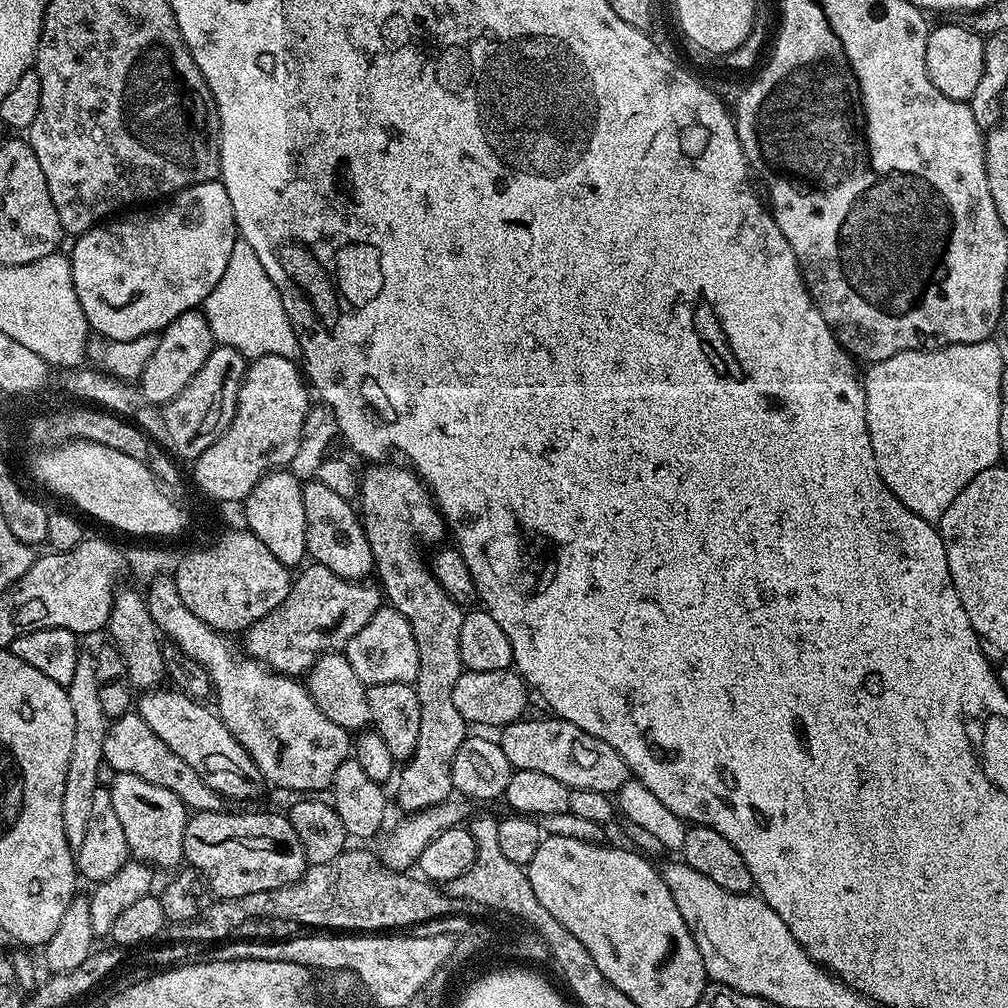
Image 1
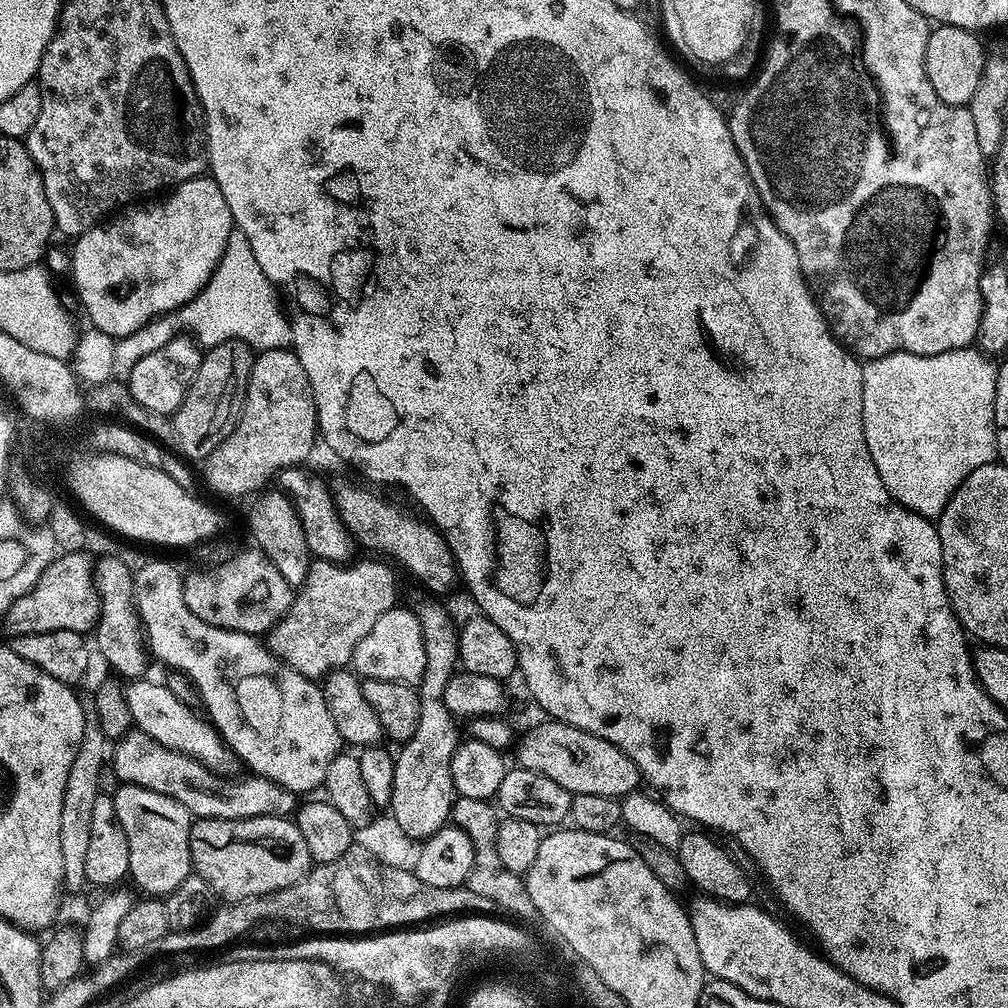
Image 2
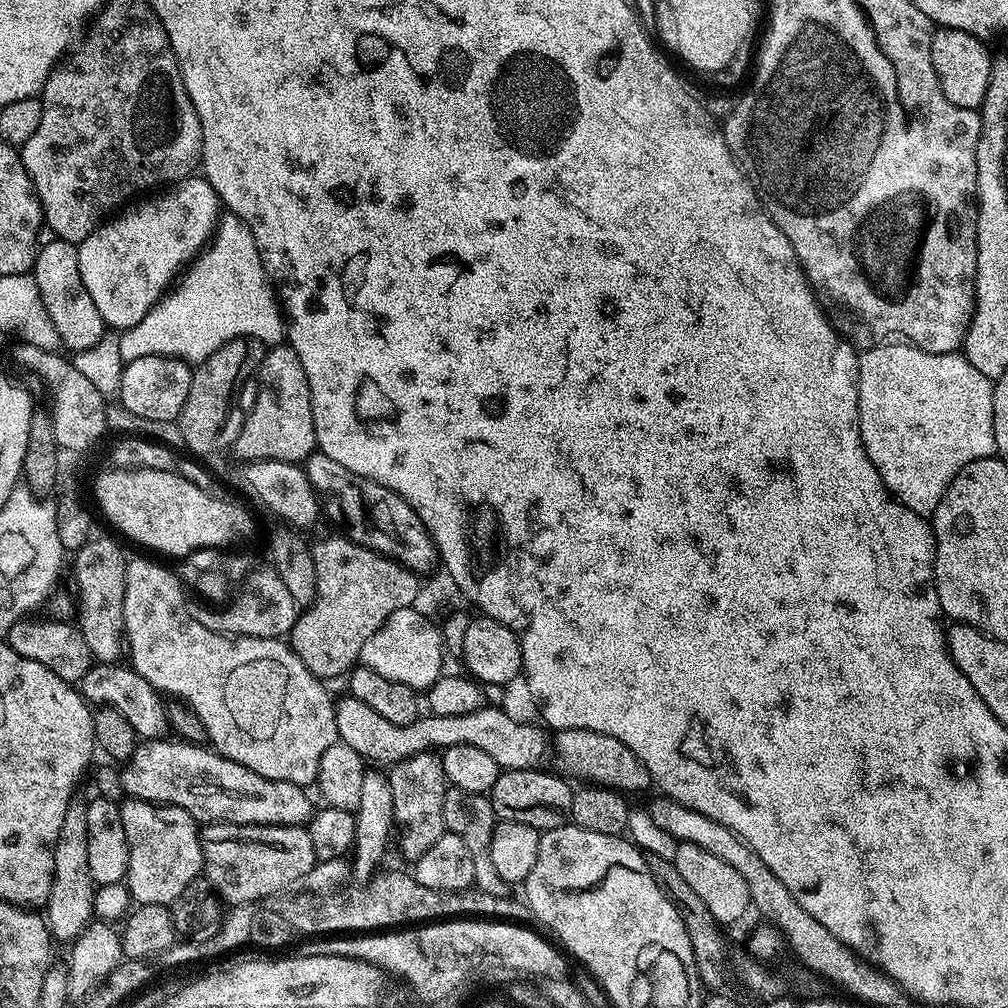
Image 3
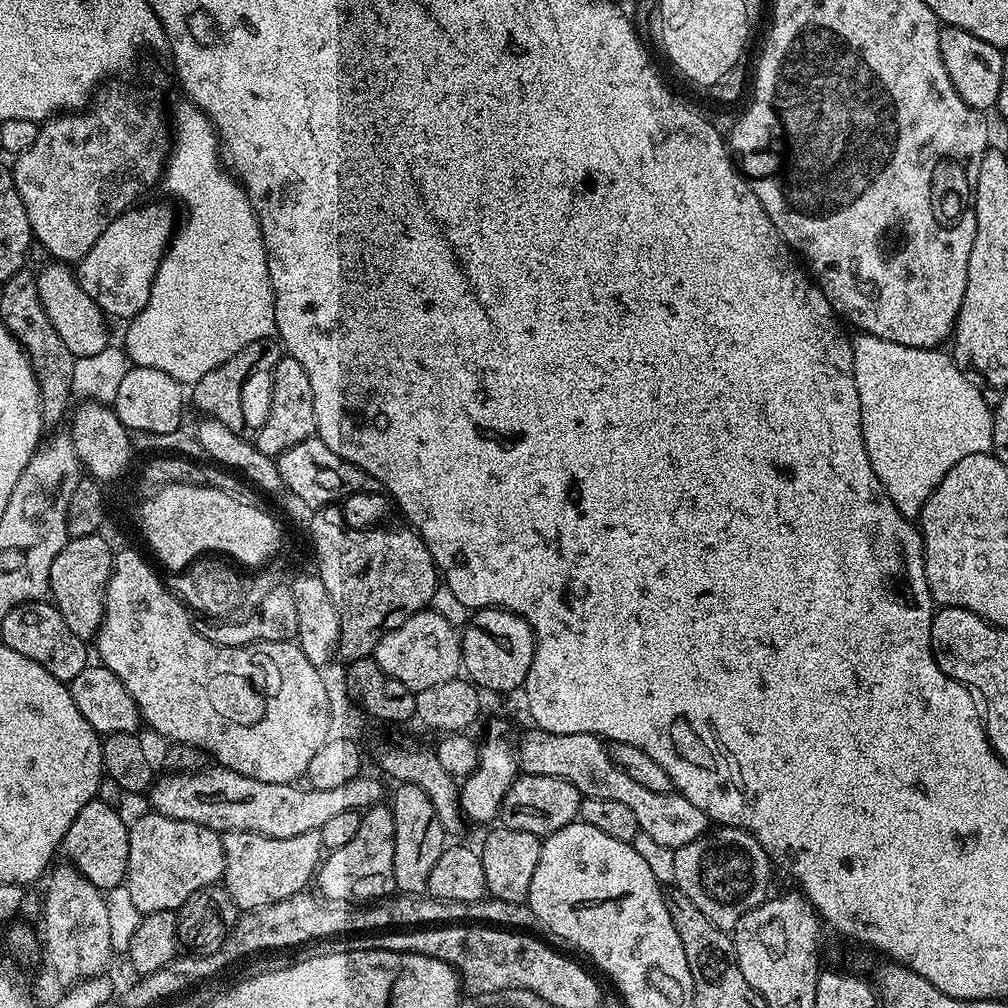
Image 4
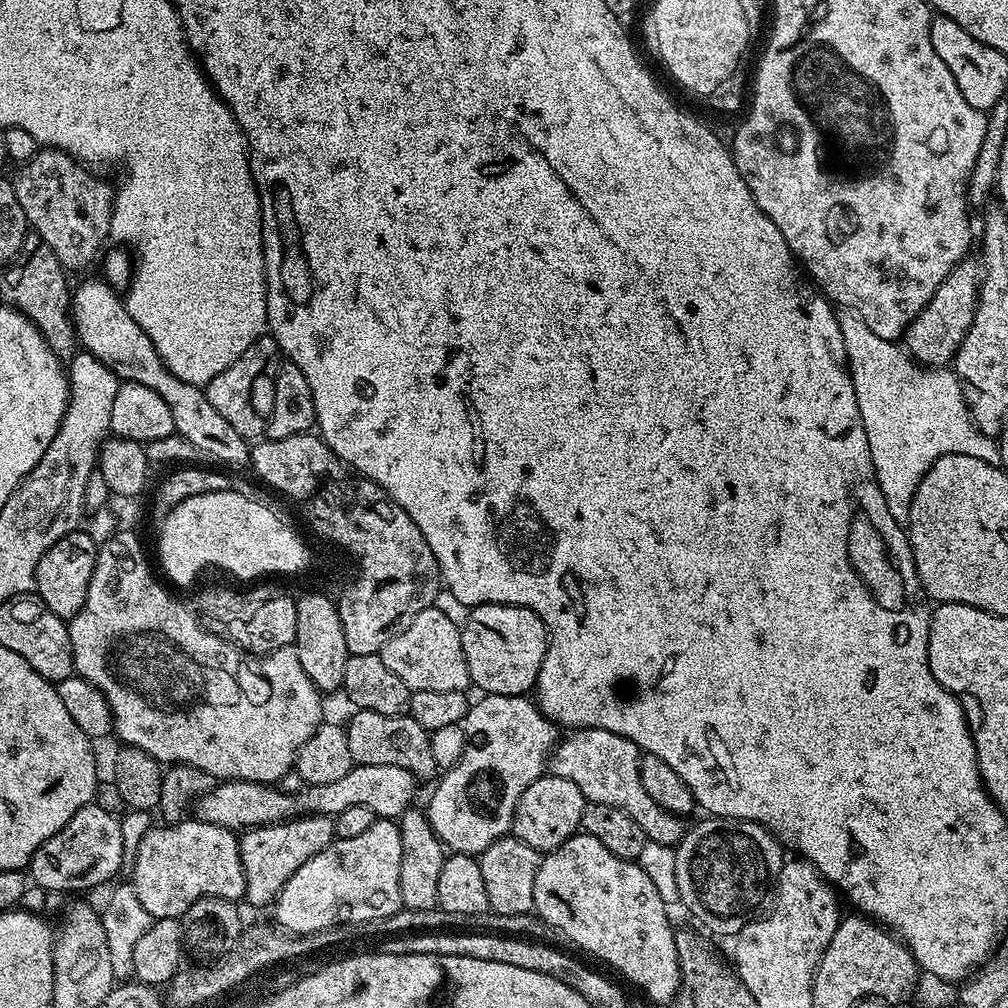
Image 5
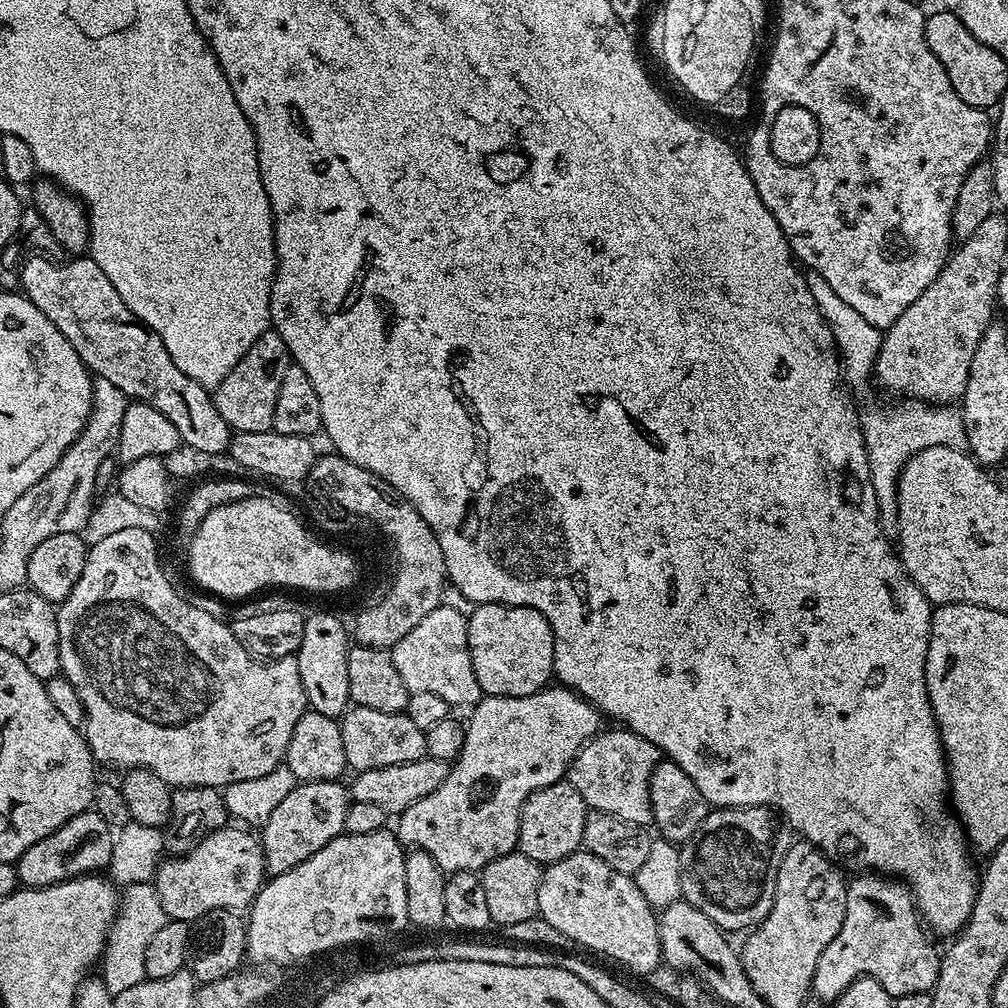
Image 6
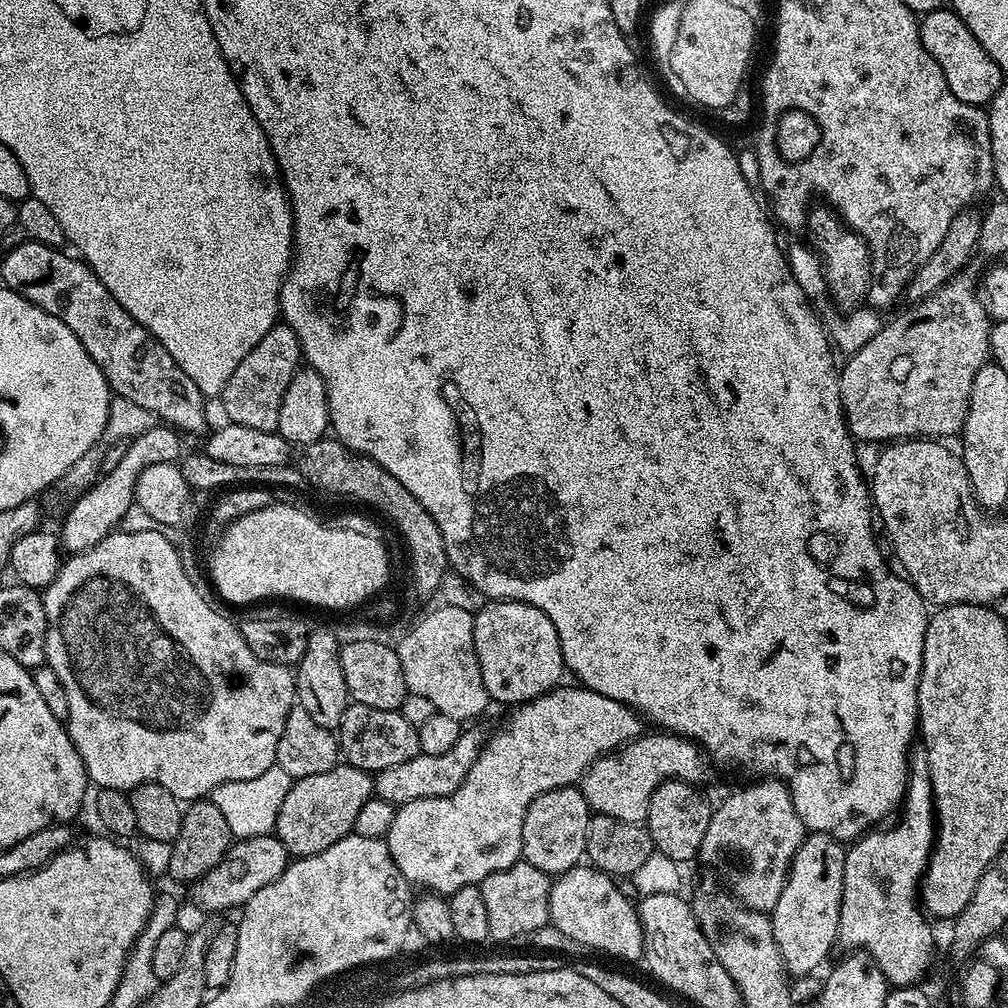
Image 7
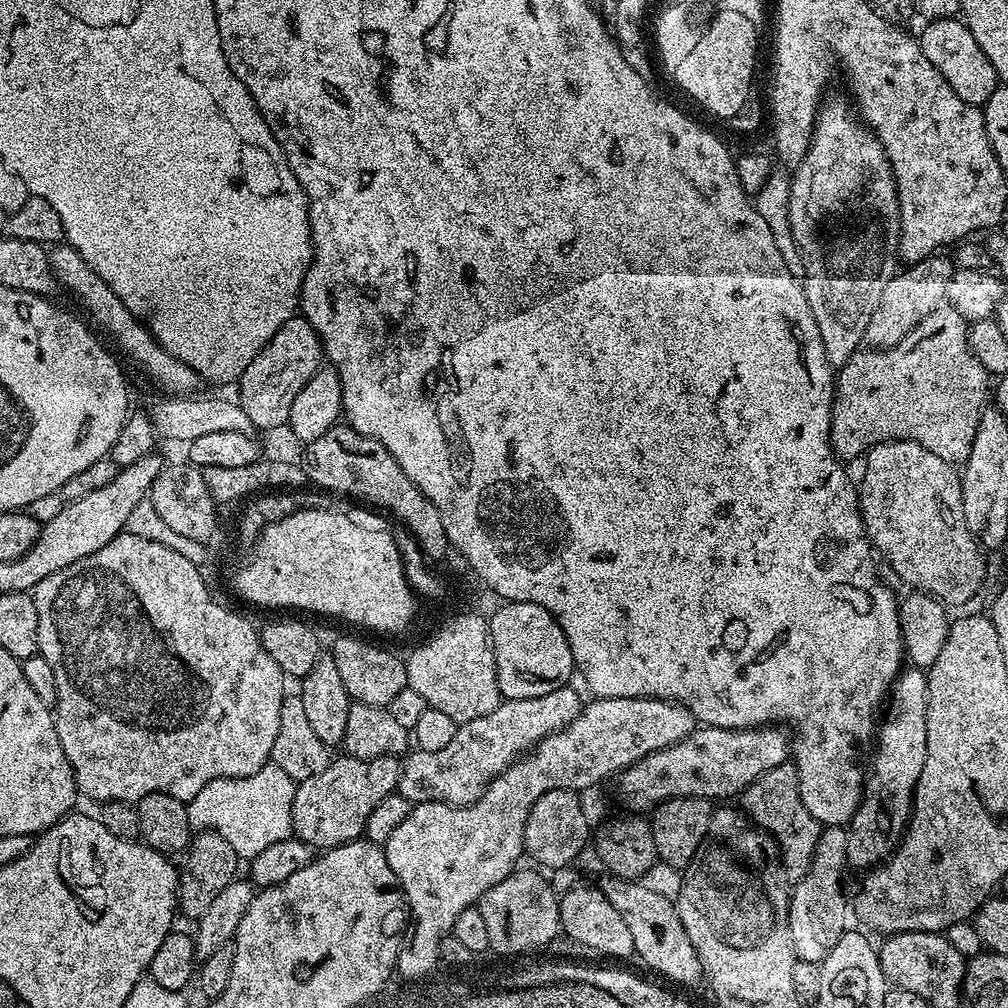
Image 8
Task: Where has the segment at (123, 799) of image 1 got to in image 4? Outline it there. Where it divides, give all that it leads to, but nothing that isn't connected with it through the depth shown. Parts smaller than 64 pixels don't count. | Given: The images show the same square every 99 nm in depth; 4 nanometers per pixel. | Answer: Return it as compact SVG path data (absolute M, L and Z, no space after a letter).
M148 810L145 816L131 821L128 837L130 854L126 886L130 890L130 899L141 914L176 912L190 894L211 889L211 884L219 885L223 881L222 836L213 828Z

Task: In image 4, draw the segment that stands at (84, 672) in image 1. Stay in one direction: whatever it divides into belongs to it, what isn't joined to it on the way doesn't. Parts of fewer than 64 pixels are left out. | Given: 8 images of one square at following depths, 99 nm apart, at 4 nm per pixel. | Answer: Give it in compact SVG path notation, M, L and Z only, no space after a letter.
M67 862L57 863L47 873L47 880L48 889L44 892L44 936L42 932L44 965L36 976L36 984L34 980L34 1000L37 1005L54 1006L75 984L101 975L114 953L105 893Z

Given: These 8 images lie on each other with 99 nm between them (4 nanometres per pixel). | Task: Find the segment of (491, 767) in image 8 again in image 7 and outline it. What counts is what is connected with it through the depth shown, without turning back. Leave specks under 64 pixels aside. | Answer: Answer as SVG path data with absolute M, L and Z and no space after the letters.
M472 728L461 731L458 742L454 742L454 750L446 750L446 754L426 754L410 758L410 762L402 762L398 766L390 766L386 770L375 773L374 792L386 802L402 805L406 802L418 802L418 798L442 798L454 794L458 786L466 778L470 766L478 758L481 748L484 747L485 733Z

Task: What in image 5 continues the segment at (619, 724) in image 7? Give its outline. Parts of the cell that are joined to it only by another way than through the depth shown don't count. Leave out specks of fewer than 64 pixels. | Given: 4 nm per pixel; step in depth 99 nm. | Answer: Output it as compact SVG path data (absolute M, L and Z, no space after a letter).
M487 694L481 695L479 697L481 700L471 705L468 709L468 713L465 714L462 727L464 733L468 736L468 745L466 750L462 750L462 758L459 760L455 766L447 769L435 781L436 789L432 792L432 797L428 800L428 808L426 807L426 815L430 826L434 830L434 834L438 834L440 843L444 845L445 849L449 853L461 852L467 856L479 857L480 853L486 850L486 846L490 846L498 838L509 835L512 830L512 819L514 818L514 810L516 809L516 803L518 798L522 794L522 790L526 790L526 786L530 786L530 782L534 782L540 776L545 775L546 765L548 763L548 757L552 754L552 749L556 747L558 743L558 733L557 725L553 724L551 720L548 720L540 712L540 707L536 705L535 699L529 698L527 695L522 696L489 696Z

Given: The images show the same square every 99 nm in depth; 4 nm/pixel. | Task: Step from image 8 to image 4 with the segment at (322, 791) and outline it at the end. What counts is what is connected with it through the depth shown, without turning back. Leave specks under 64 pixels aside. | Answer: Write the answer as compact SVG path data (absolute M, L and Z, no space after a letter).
M226 832L222 836L224 851L224 878L222 888L240 907L240 910L265 908L267 904L282 902L294 894L305 891L313 883L314 877L322 863L326 849L319 832L294 834L294 838L270 838L257 832Z

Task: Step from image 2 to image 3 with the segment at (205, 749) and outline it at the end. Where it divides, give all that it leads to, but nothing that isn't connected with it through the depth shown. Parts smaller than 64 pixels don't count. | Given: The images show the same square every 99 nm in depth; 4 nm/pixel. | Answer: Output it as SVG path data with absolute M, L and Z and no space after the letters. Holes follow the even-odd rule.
M96 662L78 682L78 691L89 705L113 708L134 726L137 737L154 740L165 735L168 720L164 717L165 701L148 682L124 662ZM161 700L161 701L160 701Z

